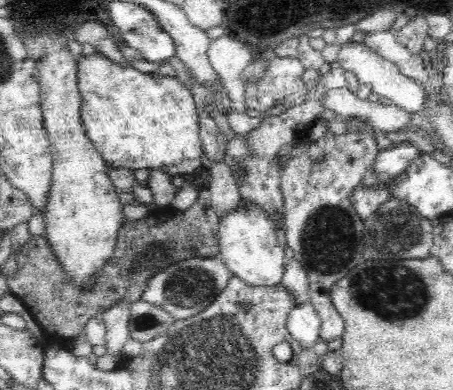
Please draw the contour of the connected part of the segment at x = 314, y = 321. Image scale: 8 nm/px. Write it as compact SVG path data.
M310 303L290 311L287 330L291 339L304 350L312 350L322 341L322 320Z

